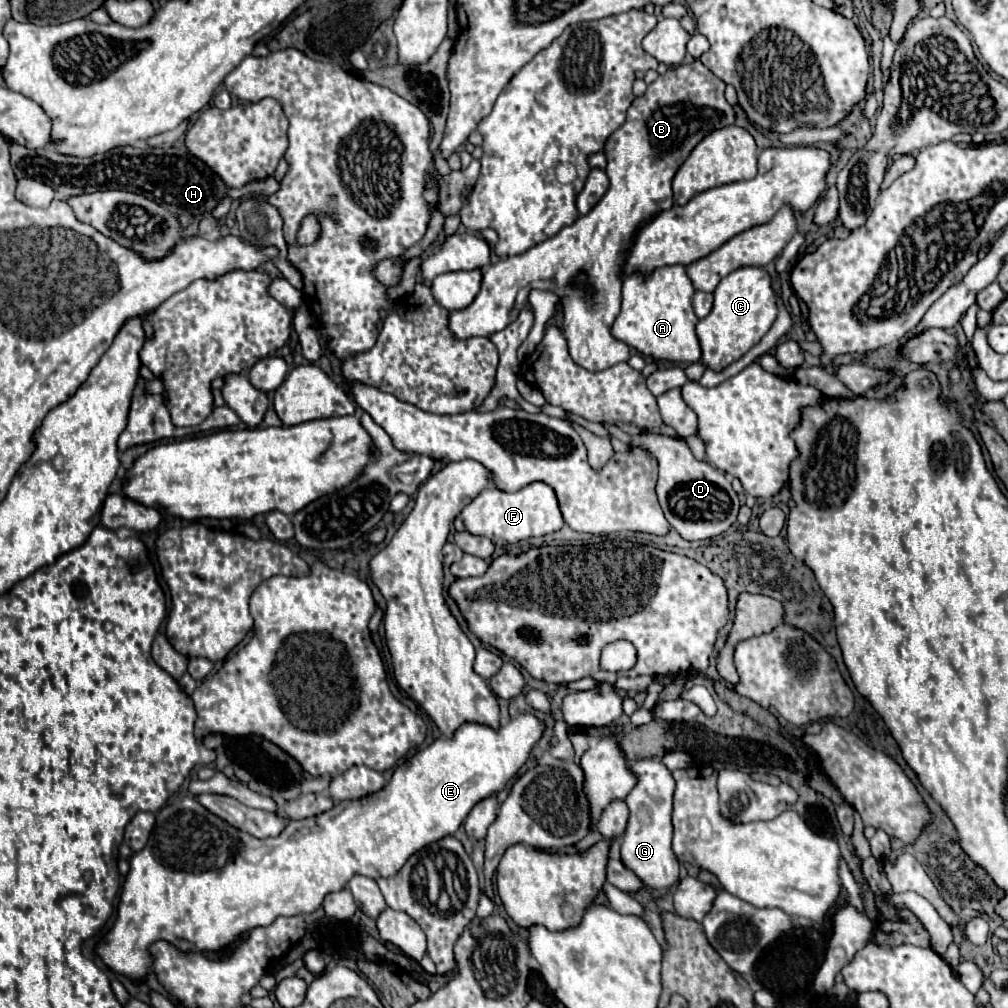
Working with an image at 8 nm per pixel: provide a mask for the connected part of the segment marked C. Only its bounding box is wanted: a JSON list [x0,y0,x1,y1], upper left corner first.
[697,266,777,370]

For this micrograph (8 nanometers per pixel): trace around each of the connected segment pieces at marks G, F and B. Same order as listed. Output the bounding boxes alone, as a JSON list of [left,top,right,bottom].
[[621,758,679,898],[461,482,563,546],[449,62,735,372]]

